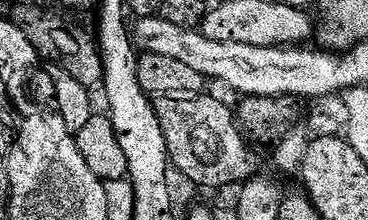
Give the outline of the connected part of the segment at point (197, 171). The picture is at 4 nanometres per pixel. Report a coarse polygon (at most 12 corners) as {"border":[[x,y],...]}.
{"border":[[206,92],[153,99],[170,165],[198,186],[245,184],[258,158]]}

